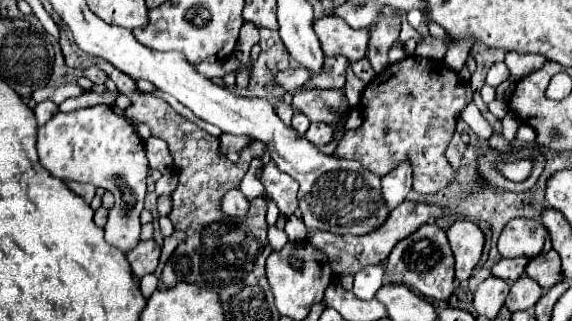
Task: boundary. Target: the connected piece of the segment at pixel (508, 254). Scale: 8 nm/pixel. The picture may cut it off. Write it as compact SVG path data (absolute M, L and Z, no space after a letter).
M519 218L509 220L503 228L497 248L503 258L533 258L545 250L545 242L549 238L549 232L539 220L531 218Z

